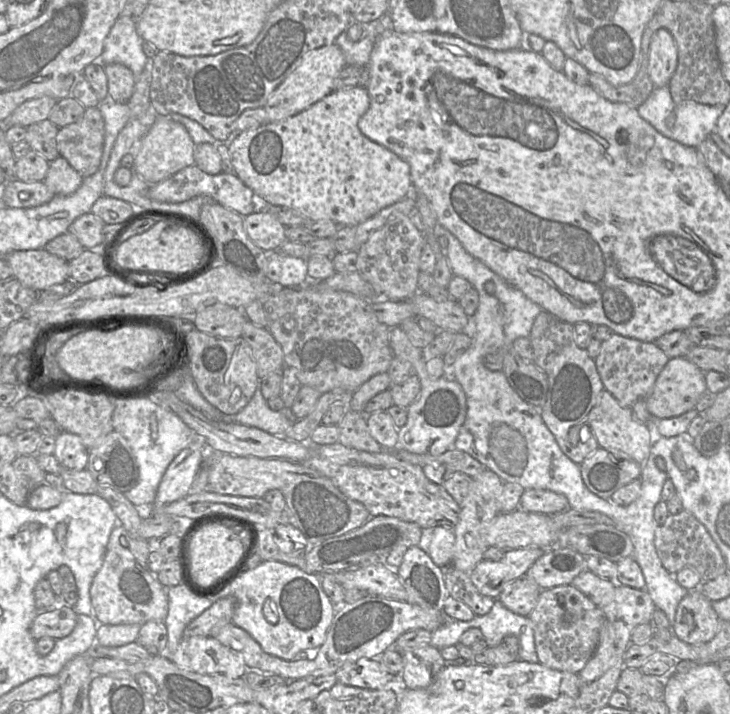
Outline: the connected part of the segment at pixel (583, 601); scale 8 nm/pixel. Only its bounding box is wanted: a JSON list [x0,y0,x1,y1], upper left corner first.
[528,584,606,674]

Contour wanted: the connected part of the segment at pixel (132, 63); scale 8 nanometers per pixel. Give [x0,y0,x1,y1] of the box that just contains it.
[99,15,148,76]

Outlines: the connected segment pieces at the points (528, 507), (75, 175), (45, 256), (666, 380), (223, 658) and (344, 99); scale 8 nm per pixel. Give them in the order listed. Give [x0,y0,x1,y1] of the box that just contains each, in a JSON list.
[[518,490,571,515],[43,156,83,195],[6,249,70,291],[646,357,706,420],[169,636,248,679],[228,87,412,226]]

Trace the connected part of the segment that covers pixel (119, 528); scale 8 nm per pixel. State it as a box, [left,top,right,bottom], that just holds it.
[90,523,168,625]

